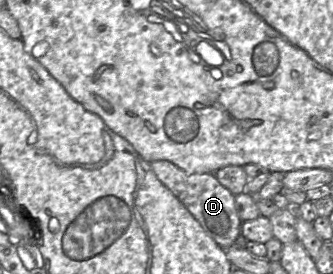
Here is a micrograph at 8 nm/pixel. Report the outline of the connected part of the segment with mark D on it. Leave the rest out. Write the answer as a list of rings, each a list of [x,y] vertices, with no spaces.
[[[157,160],[150,163],[157,178],[183,203],[203,230],[222,249],[232,246],[241,236],[241,225],[235,195],[224,187],[213,173],[186,173],[170,161]]]

